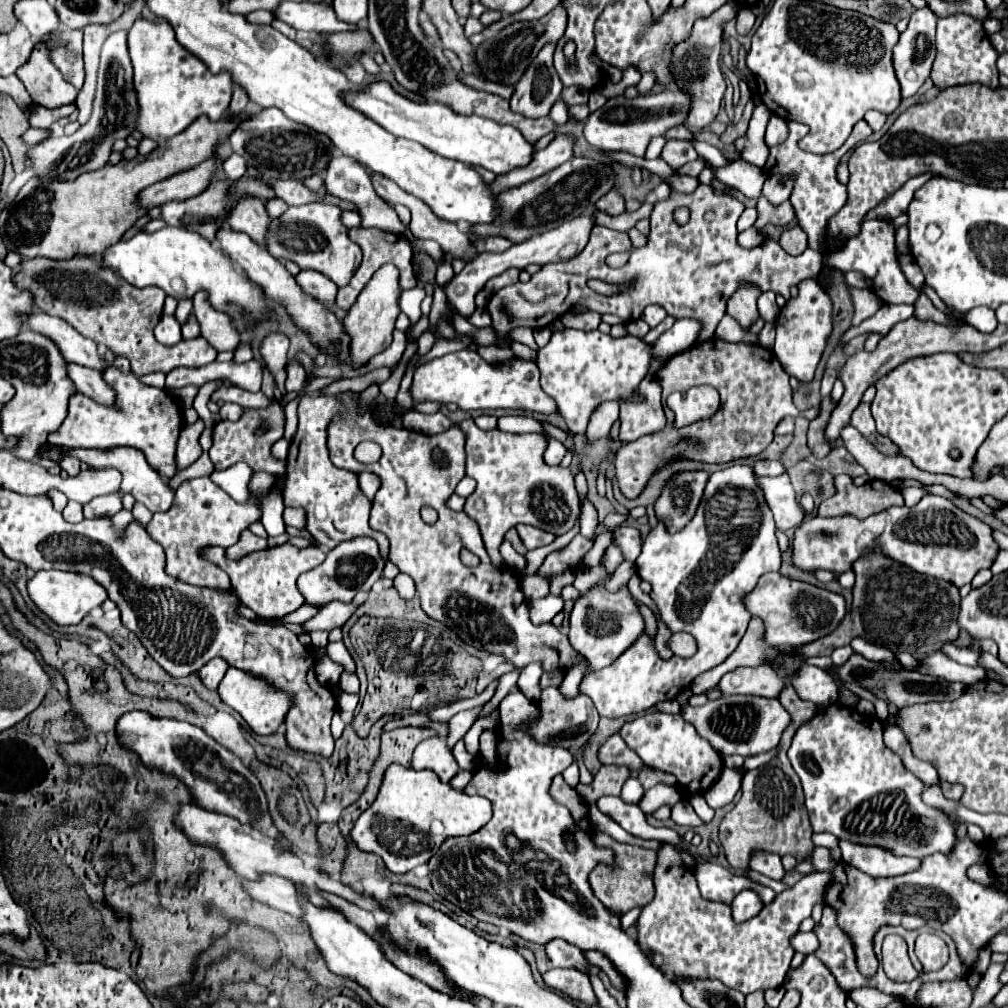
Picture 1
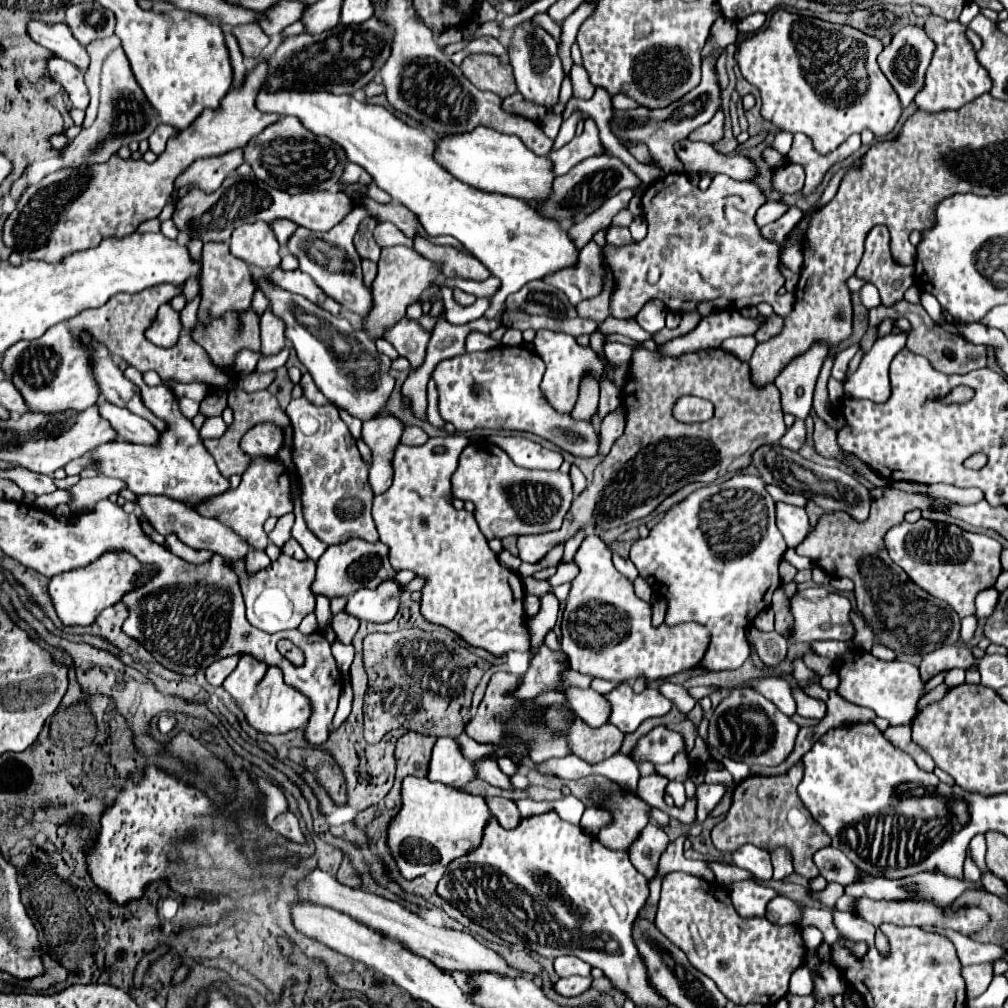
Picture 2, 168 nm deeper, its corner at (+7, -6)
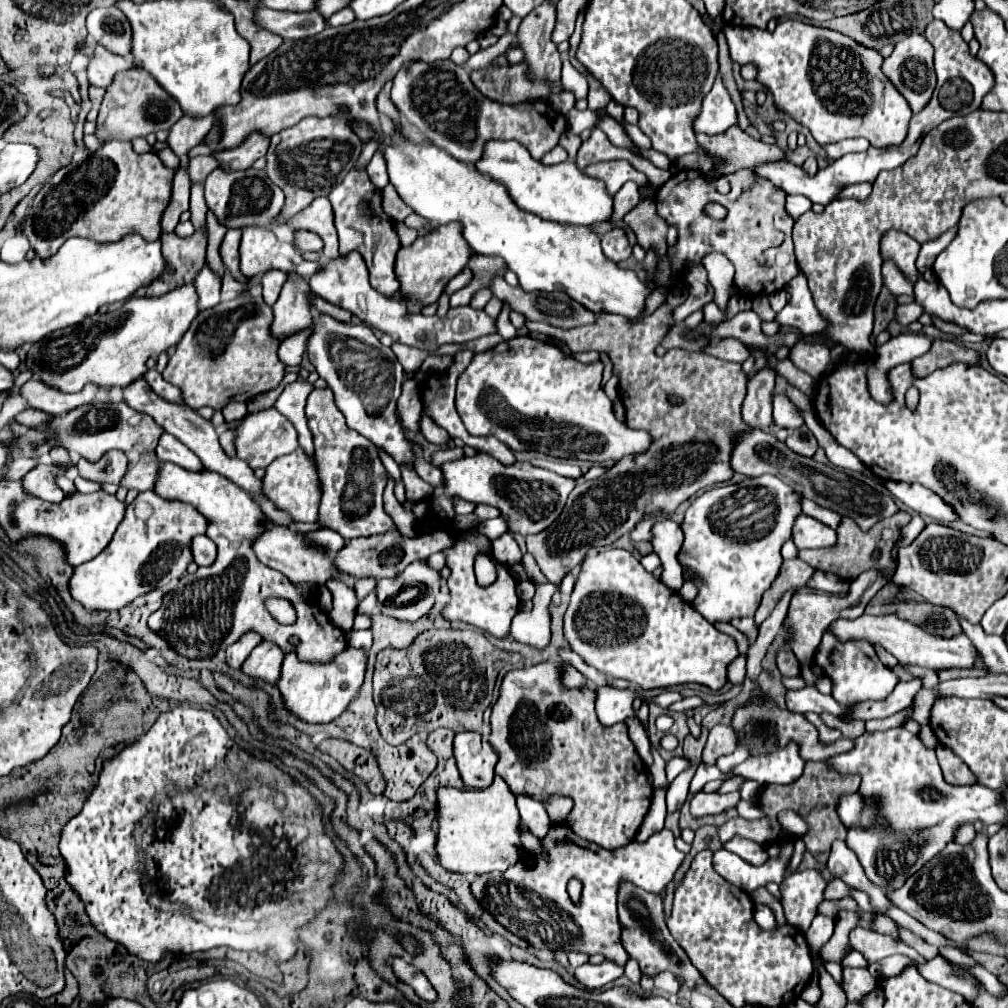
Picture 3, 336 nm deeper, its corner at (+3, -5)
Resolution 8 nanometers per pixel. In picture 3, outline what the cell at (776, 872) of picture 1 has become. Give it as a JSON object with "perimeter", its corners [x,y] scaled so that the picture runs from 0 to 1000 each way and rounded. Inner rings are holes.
{"perimeter":[[[726,831],[716,841],[722,845],[728,845],[730,849],[734,849],[736,853],[740,853],[748,859],[756,859],[762,853],[762,847],[756,843],[756,839],[746,833],[740,833],[740,831]]]}

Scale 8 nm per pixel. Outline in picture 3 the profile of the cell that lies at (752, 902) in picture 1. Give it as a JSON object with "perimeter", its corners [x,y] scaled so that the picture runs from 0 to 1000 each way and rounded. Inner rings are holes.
{"perimeter":[[[790,863],[776,875],[776,899],[782,917],[800,925],[808,913],[813,895],[817,893],[821,873],[813,863]]]}

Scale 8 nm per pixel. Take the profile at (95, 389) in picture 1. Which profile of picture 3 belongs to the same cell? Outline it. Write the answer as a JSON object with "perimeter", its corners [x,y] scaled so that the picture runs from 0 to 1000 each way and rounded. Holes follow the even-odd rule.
{"perimeter":[[[165,431],[161,433],[157,444],[155,444],[155,450],[161,458],[171,458],[171,460],[177,460],[188,468],[200,468],[204,466],[202,460],[196,456],[196,452],[185,444],[179,437],[173,437],[173,433]]]}

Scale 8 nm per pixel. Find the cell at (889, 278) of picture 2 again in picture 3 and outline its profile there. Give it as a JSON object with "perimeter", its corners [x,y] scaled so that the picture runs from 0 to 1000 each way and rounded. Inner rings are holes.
{"perimeter":[[[881,228],[877,230],[875,234],[875,240],[873,240],[873,250],[875,250],[875,256],[883,256],[887,258],[893,268],[901,274],[901,278],[909,278],[913,274],[911,266],[907,264],[909,260],[909,254],[913,250],[913,242],[907,240],[901,232],[893,230],[893,228]]]}

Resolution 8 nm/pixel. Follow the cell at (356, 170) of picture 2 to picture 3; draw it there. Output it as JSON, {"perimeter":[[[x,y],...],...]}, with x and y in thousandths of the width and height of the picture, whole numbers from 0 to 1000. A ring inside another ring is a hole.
{"perimeter":[[[373,149],[371,157],[363,165],[363,169],[365,169],[367,179],[371,179],[371,183],[375,183],[375,187],[381,187],[385,183],[385,169],[383,169],[383,159],[381,159],[379,149]]]}

